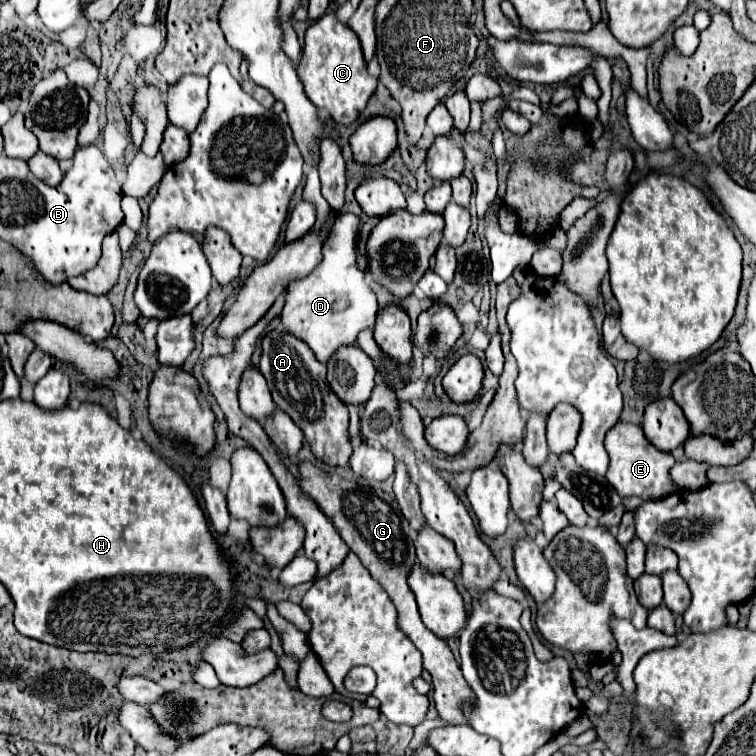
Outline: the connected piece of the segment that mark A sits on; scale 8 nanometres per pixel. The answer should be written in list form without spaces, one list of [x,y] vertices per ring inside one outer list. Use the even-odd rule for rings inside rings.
[[[276,329],[262,339],[262,359],[258,369],[266,377],[268,389],[278,409],[288,413],[302,429],[314,457],[332,467],[348,465],[352,455],[348,437],[348,407],[338,401],[330,389],[326,381],[326,365],[314,357],[312,349],[294,335]]]

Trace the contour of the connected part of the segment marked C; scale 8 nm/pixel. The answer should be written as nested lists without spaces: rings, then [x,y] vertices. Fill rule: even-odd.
[[[334,13],[322,15],[308,27],[302,59],[296,71],[300,83],[304,85],[306,97],[318,109],[326,109],[338,125],[350,125],[358,119],[378,83],[368,75],[358,37],[354,37],[354,31],[350,31],[348,25],[340,23]]]

